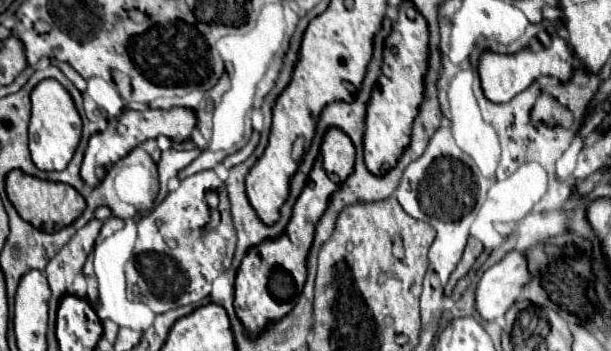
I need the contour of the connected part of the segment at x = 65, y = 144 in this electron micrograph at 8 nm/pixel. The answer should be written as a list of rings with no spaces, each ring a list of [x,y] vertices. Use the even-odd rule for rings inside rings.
[[[43,79],[31,91],[31,121],[29,121],[29,151],[33,163],[41,171],[63,171],[71,161],[81,139],[81,117],[67,89],[55,79]]]

